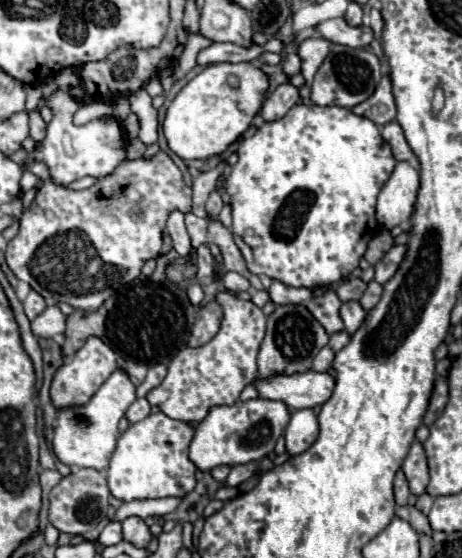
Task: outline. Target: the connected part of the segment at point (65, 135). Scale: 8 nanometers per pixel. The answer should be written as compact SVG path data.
M54 90L48 98L48 108L52 110L54 118L50 120L48 128L46 128L46 138L44 138L44 148L50 154L64 154L70 152L70 156L36 156L38 160L48 164L50 176L54 178L54 182L68 186L74 180L80 180L84 176L94 176L94 178L102 178L106 174L110 174L126 156L126 142L122 136L122 128L116 120L112 122L102 122L102 120L92 120L86 126L74 126L72 124L72 114L78 108L78 104L72 100L70 94L62 92L62 90Z

